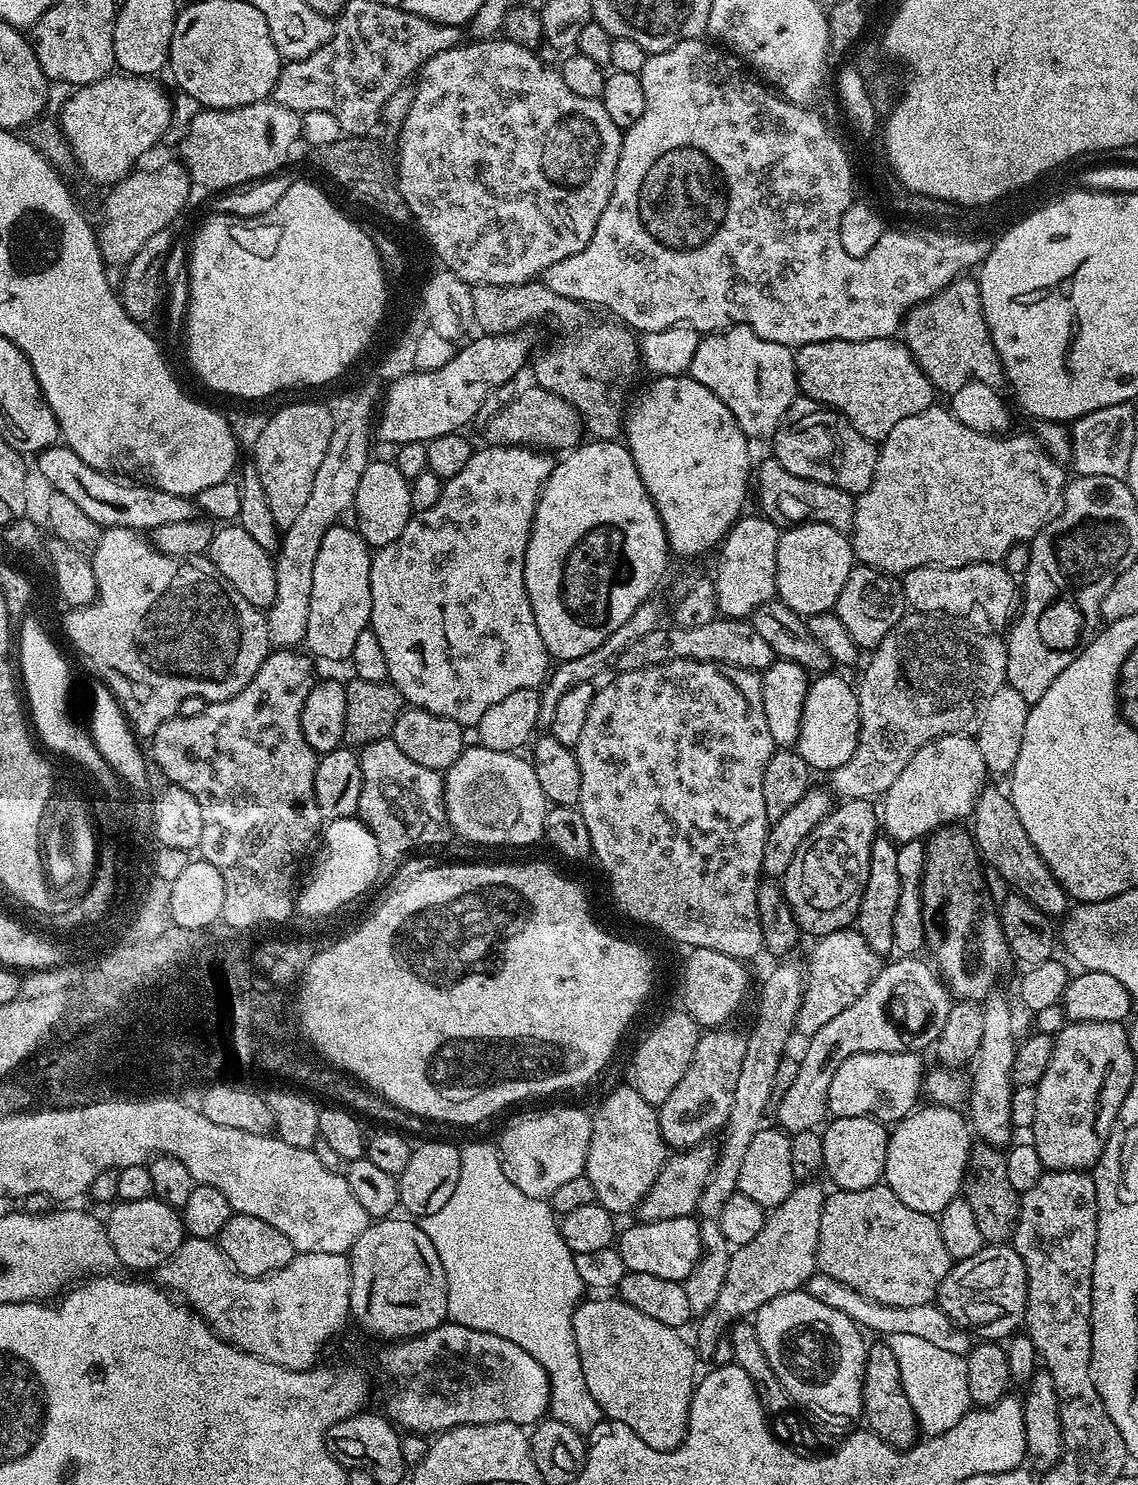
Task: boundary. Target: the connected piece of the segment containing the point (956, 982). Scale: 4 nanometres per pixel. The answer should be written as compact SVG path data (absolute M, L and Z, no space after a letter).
M943 826L927 837L925 866L920 884L921 906L929 925L940 923L936 932L934 968L956 1000L987 1001L1000 971L1010 961L1008 943L997 909L972 863L978 860L974 840L960 826Z

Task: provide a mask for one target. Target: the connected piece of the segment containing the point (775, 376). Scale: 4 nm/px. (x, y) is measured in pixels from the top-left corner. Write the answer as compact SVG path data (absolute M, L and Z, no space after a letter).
M743 326L705 335L694 353L690 375L722 398L745 436L753 441L775 437L786 410L798 399L793 349L758 338L754 330Z

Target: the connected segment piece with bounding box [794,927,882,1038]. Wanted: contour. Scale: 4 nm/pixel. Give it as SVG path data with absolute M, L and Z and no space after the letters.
M851 927L819 937L815 941L812 953L808 956L804 974L804 994L800 999L800 1006L796 1011L794 1025L797 1033L801 1032L804 1038L813 1036L830 1018L842 1014L850 1002L862 998L866 994L866 986L874 982L882 967L882 957L870 946L866 946L866 938L858 930Z

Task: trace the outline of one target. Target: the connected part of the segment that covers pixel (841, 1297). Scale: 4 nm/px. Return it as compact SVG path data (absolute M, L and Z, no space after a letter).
M817 1274L809 1278L806 1291L811 1296L818 1298L818 1302L826 1302L830 1310L838 1310L846 1314L861 1329L869 1328L872 1332L882 1332L883 1337L890 1337L894 1334L914 1334L914 1338L922 1338L942 1350L950 1350L950 1354L967 1357L968 1351L972 1349L973 1337L963 1327L953 1324L950 1317L942 1311L939 1303L933 1302L922 1306L886 1306L878 1304L866 1298L858 1290L838 1282L836 1278L830 1278L823 1274Z

